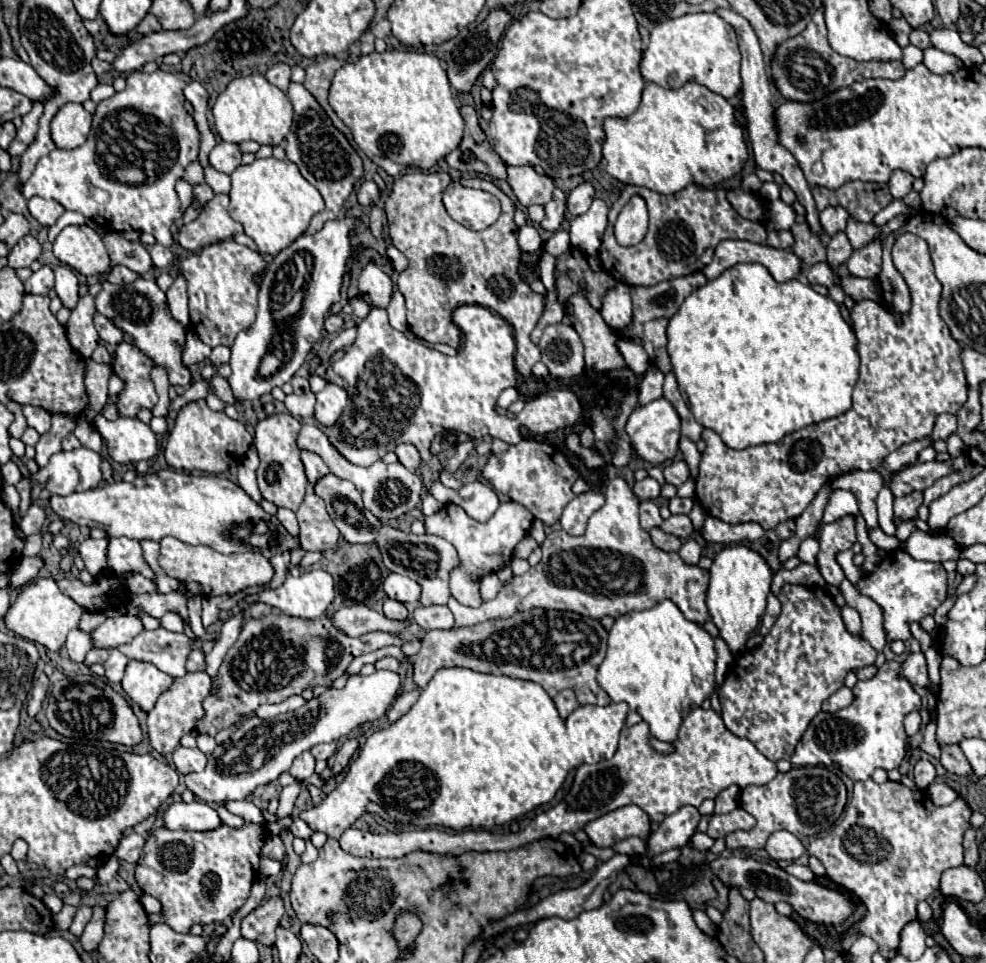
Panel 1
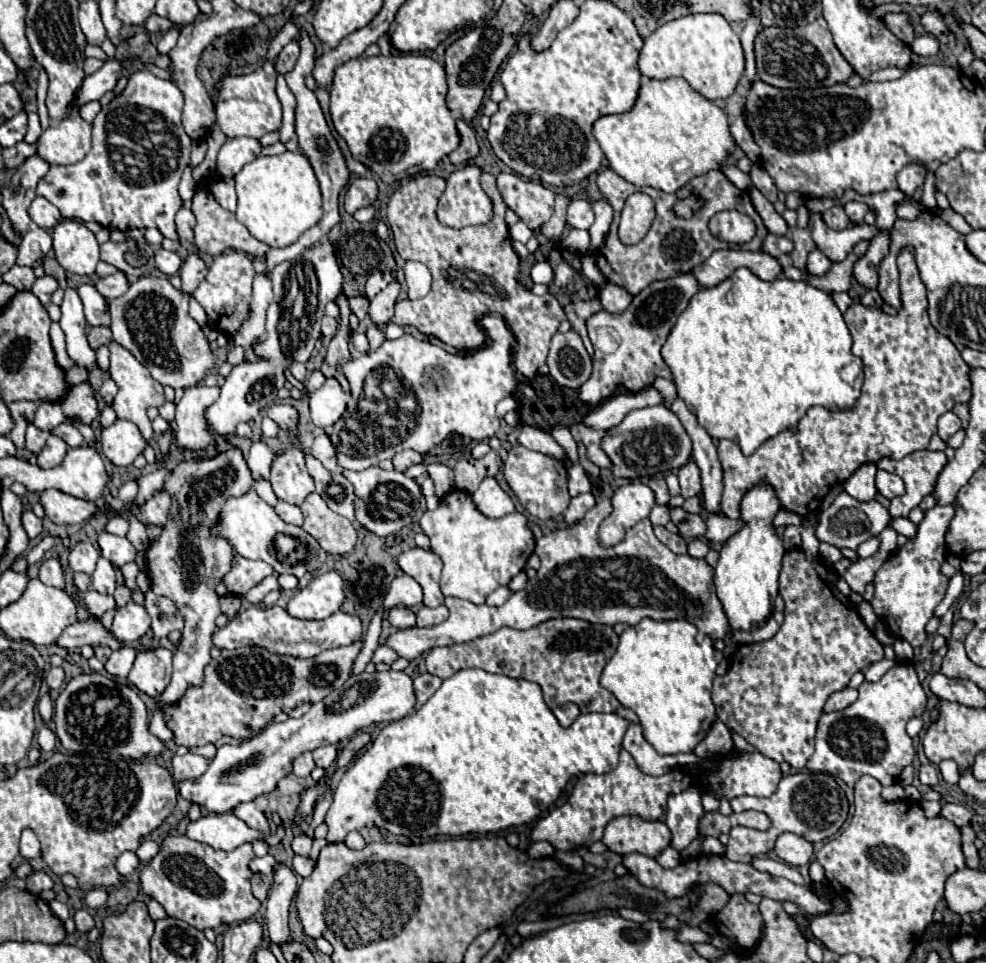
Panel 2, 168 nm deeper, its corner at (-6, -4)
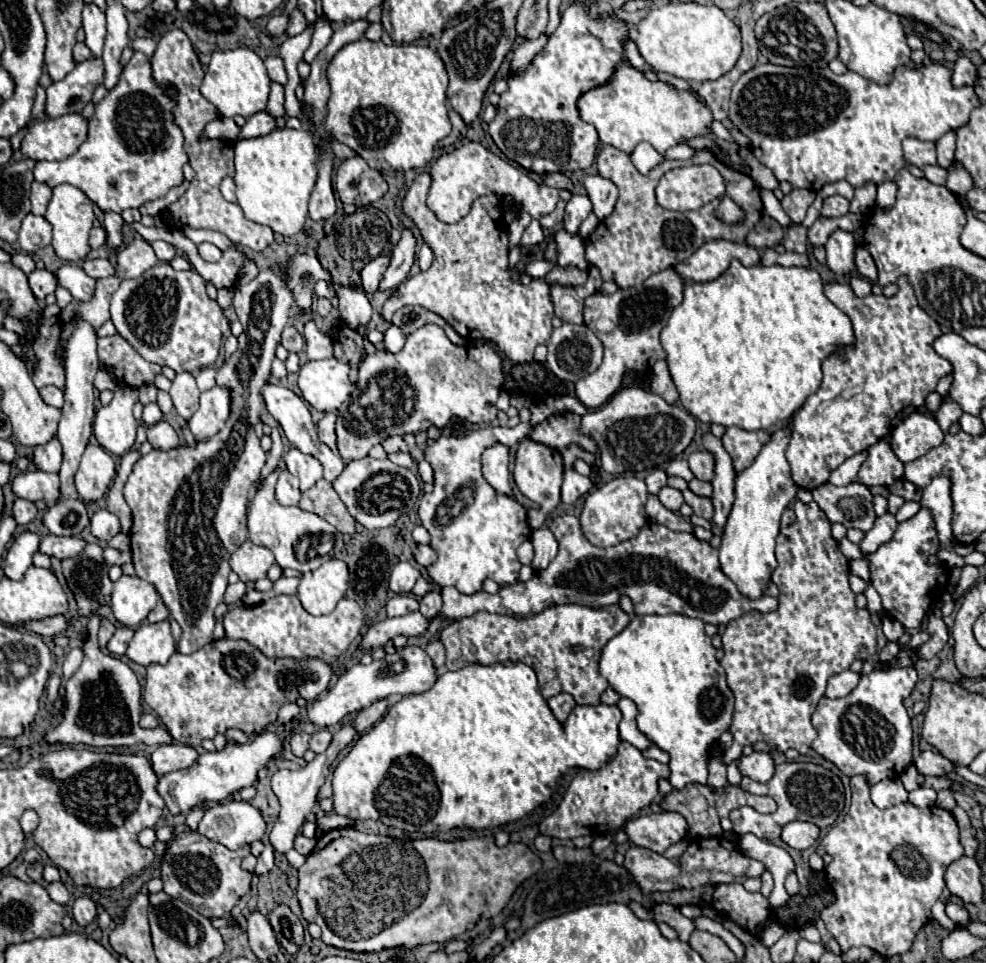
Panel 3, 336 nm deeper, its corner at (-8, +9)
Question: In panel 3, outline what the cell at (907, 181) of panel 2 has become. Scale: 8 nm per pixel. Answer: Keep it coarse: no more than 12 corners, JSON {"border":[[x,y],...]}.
{"border":[[903,140],[905,160],[923,168],[937,164],[935,142]]}

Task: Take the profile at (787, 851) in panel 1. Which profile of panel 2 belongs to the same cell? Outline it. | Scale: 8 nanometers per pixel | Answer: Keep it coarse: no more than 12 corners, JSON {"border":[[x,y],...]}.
{"border":[[795,833],[777,837],[773,851],[793,867],[813,857],[813,845]]}

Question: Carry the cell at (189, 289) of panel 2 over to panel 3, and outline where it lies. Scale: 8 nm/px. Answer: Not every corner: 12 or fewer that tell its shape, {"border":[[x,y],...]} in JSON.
{"border":[[199,244],[201,258],[217,262],[223,254],[215,244]]}

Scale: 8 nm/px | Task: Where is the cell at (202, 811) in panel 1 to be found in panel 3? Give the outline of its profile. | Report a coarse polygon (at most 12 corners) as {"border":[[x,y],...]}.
{"border":[[245,800],[205,810],[199,834],[229,850],[263,840],[267,824]]}

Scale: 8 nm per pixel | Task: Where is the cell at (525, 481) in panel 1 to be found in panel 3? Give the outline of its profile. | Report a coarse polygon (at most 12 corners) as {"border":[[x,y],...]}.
{"border":[[525,438],[513,480],[545,512],[561,502],[563,460]]}

